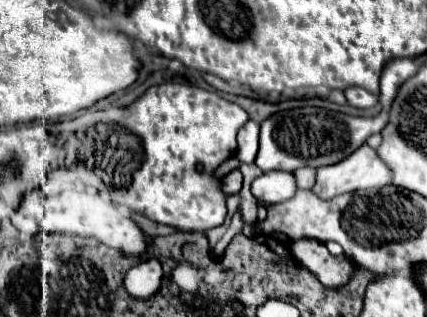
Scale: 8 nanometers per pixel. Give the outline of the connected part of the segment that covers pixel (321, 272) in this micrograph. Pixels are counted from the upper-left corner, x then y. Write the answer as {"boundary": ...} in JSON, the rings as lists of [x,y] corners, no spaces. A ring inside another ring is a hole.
{"boundary":[[[296,240],[292,244],[292,254],[296,252],[296,260],[312,270],[318,280],[328,288],[340,288],[352,278],[354,264],[346,256],[332,256],[328,248],[314,240]]]}

